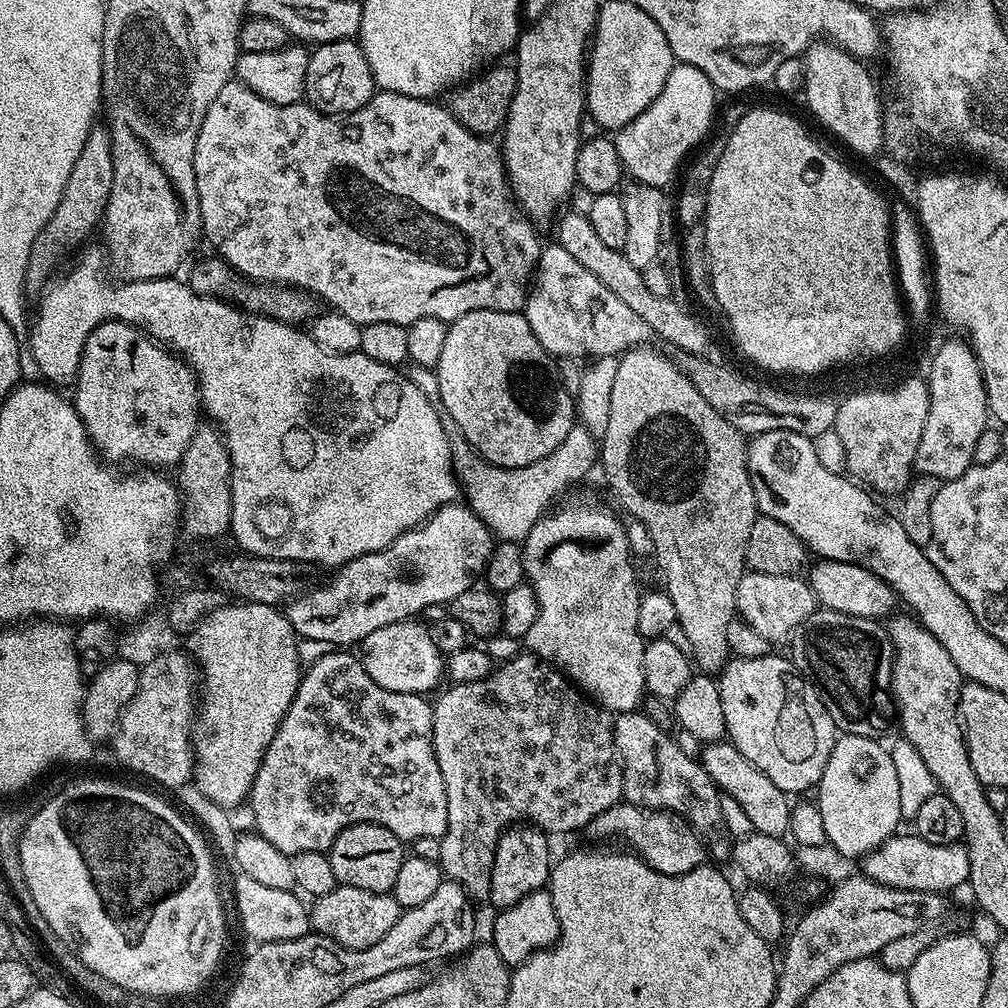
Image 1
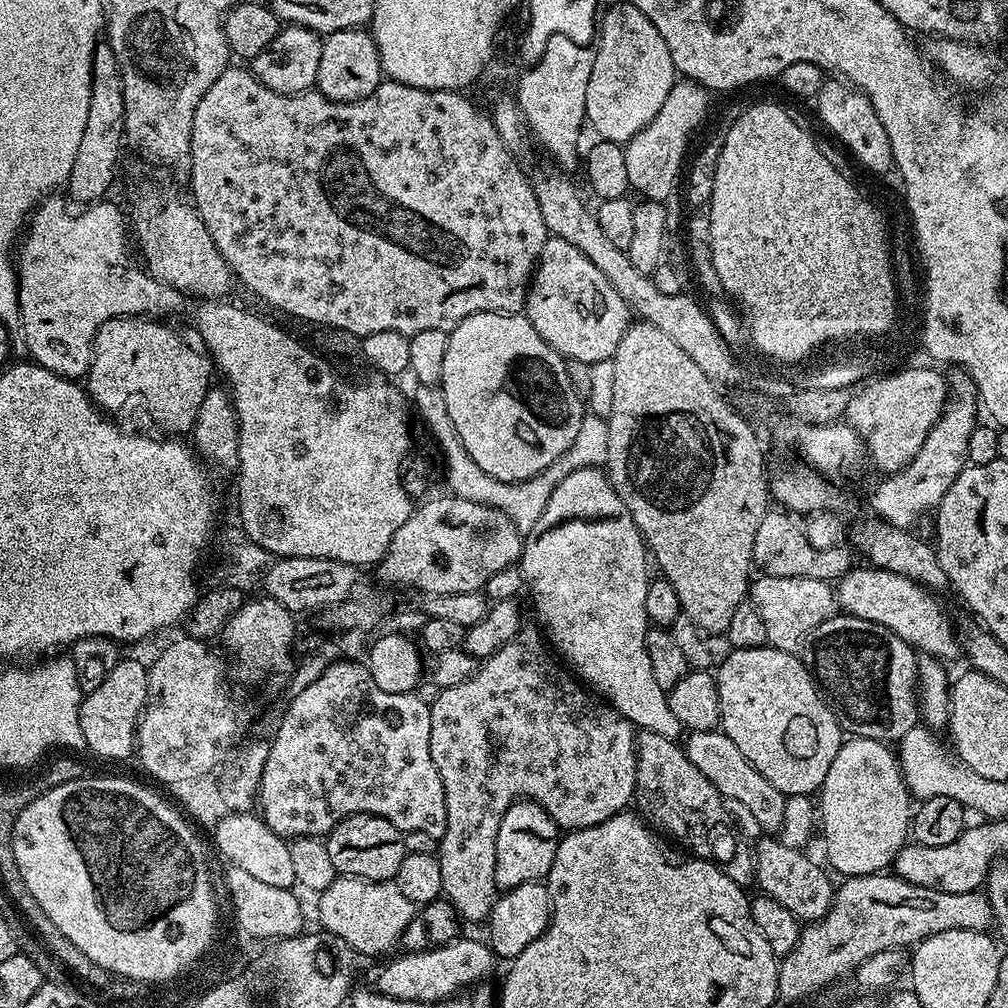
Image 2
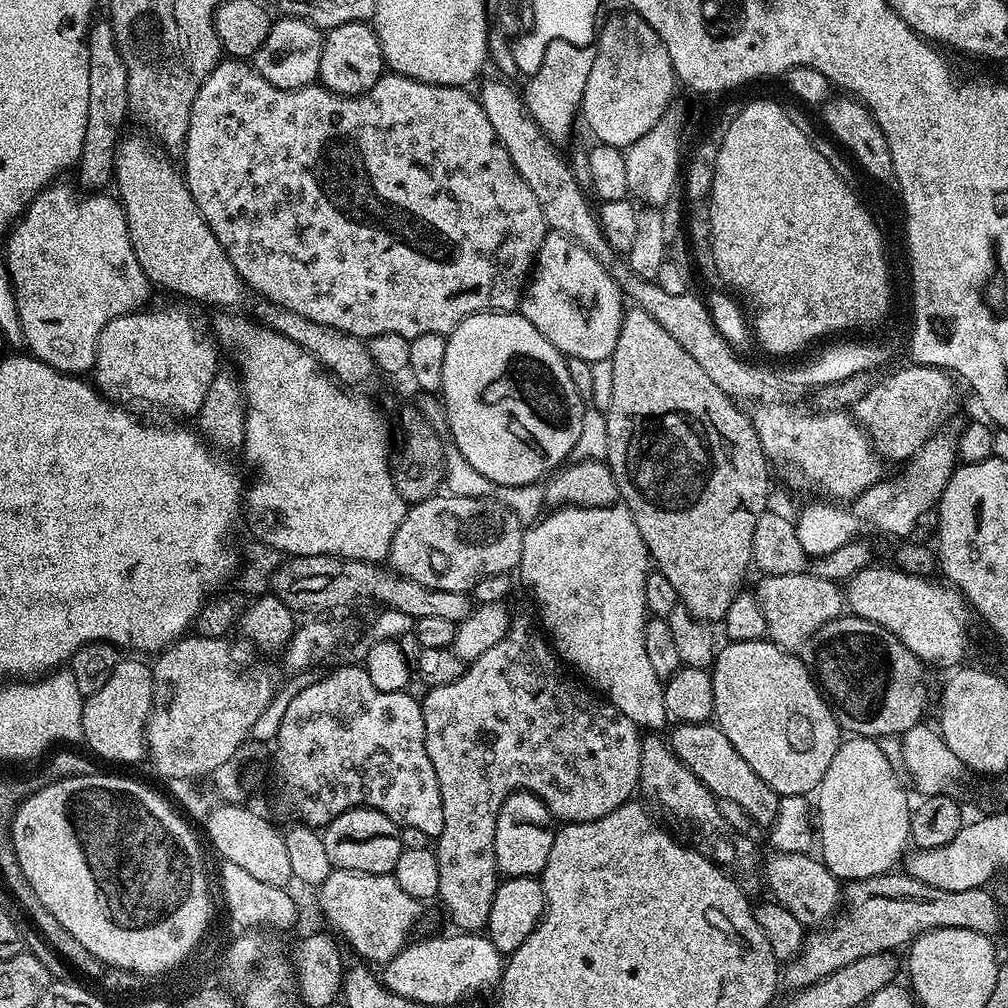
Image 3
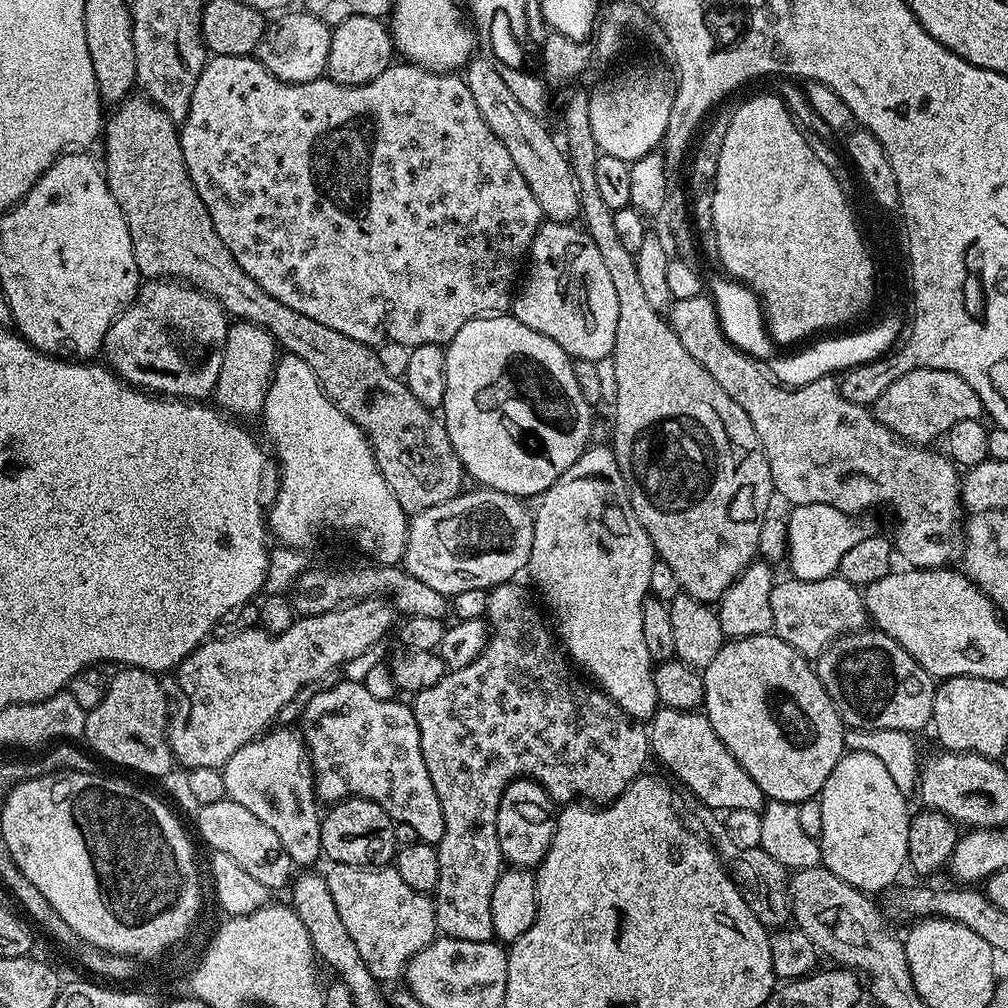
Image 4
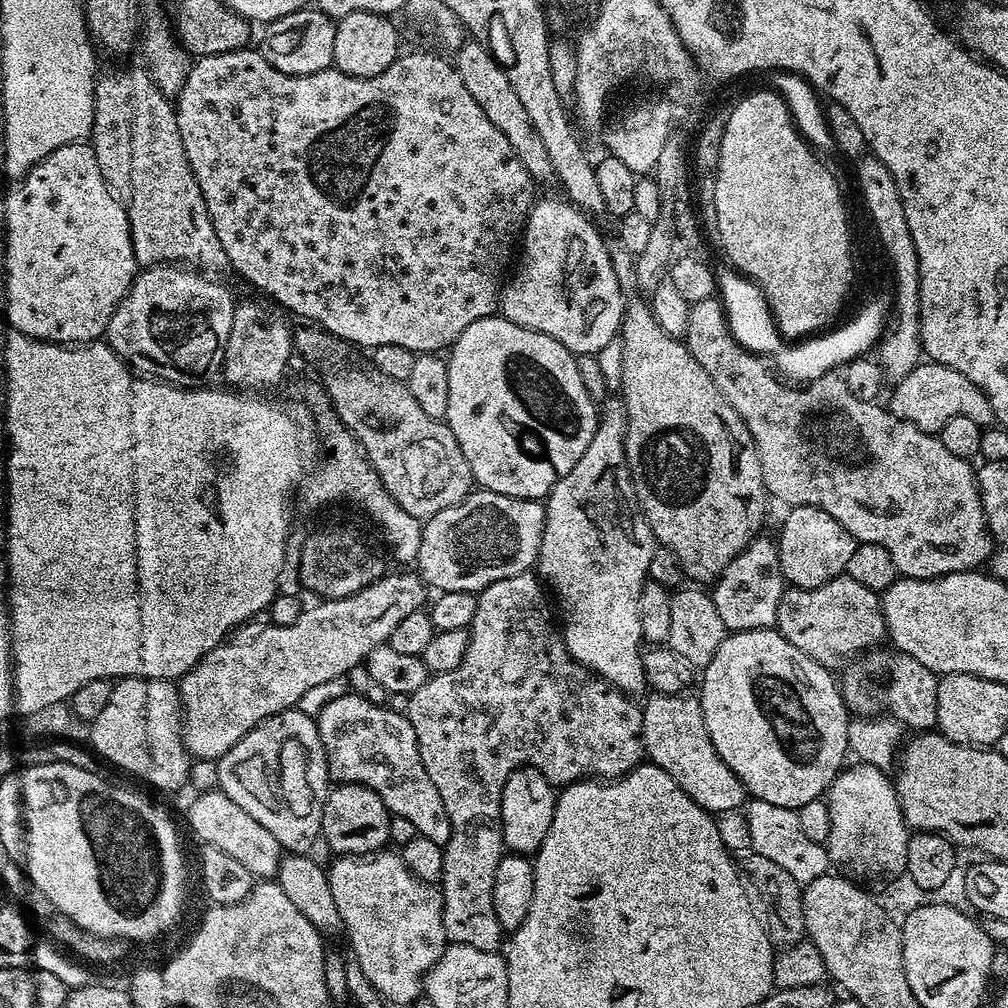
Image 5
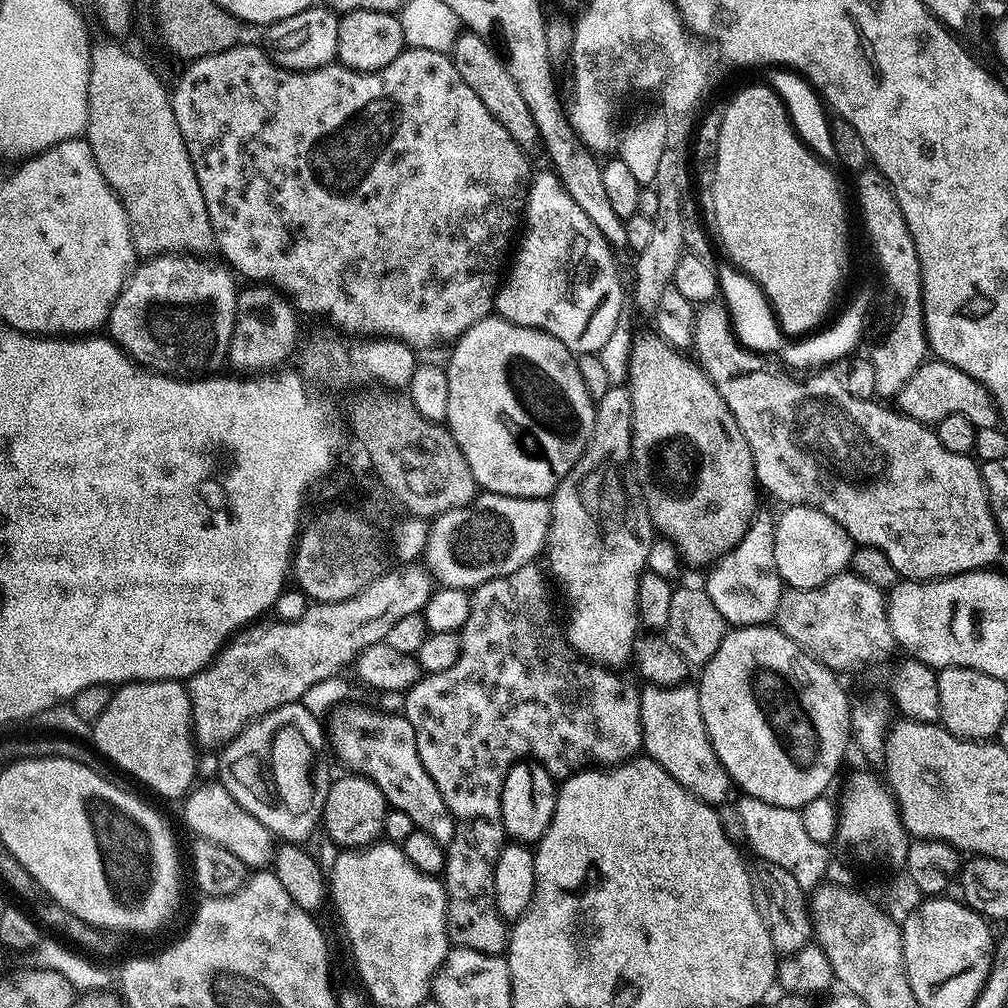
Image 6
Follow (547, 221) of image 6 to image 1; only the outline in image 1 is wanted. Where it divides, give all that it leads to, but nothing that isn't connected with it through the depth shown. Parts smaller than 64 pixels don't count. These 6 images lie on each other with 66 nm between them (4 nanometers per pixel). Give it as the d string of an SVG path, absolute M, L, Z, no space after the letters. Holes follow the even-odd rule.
M549 244L549 248L547 245L541 251L522 314L528 319L530 330L534 330L534 338L542 342L553 358L619 357L653 339L650 326L646 326L646 322L642 322L642 318L638 318L638 314L634 314L634 310L630 310L614 290L606 290L606 286L602 286L602 282L598 282L582 262L562 250L560 244Z

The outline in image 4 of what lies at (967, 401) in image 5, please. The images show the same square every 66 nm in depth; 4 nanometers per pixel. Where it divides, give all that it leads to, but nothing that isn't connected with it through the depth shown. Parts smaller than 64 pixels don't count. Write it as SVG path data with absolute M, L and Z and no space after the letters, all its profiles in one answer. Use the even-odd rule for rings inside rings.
M915 368L910 374L902 374L898 382L886 386L886 390L876 399L874 415L882 426L886 426L899 439L910 444L931 445L931 440L943 437L954 426L966 418L981 419L985 415L984 404L970 390L961 376L946 370Z

